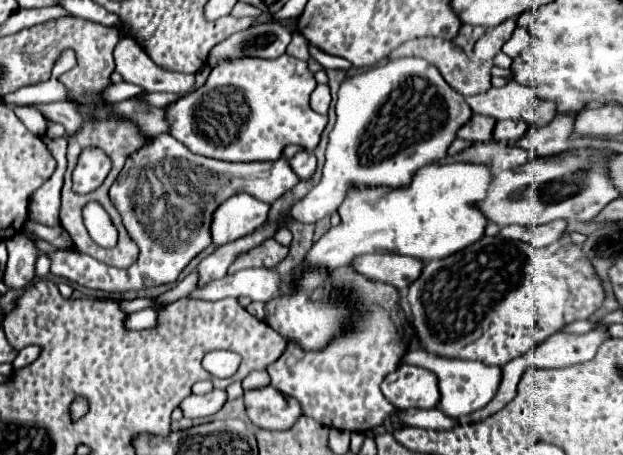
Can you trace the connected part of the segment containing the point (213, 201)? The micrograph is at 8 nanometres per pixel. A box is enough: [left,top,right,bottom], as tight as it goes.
[50,134,298,292]

